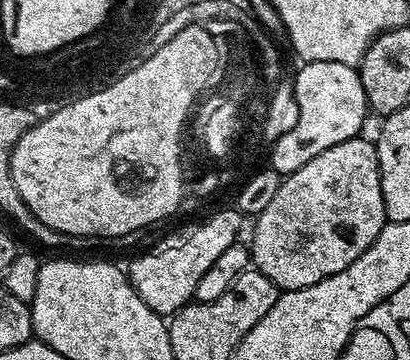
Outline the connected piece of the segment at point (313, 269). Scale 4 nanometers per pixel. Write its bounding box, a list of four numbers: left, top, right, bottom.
[248,135,387,290]

